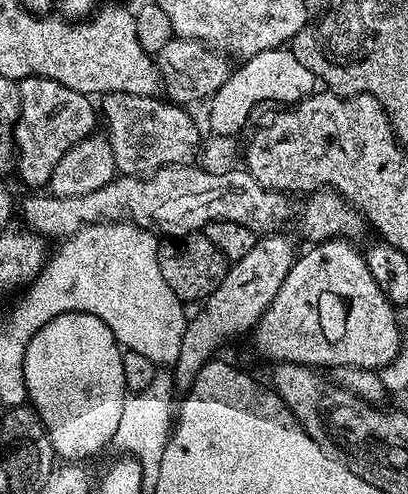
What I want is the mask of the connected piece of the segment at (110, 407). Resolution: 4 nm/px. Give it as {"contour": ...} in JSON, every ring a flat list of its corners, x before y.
{"contour":[[63,312,48,322,26,346,24,362,25,390,31,407,40,415,53,453,64,462,84,462,87,456,96,456,116,439,118,422,126,389,122,378,122,347,105,322,90,313]]}

